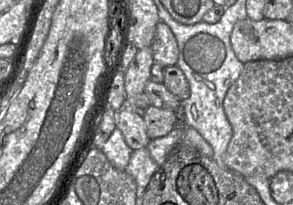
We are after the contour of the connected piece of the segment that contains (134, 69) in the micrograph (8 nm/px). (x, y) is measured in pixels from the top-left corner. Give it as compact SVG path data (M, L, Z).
M151 46L138 49L129 67L124 72L127 97L135 97L144 92L145 85L150 80L153 63Z

